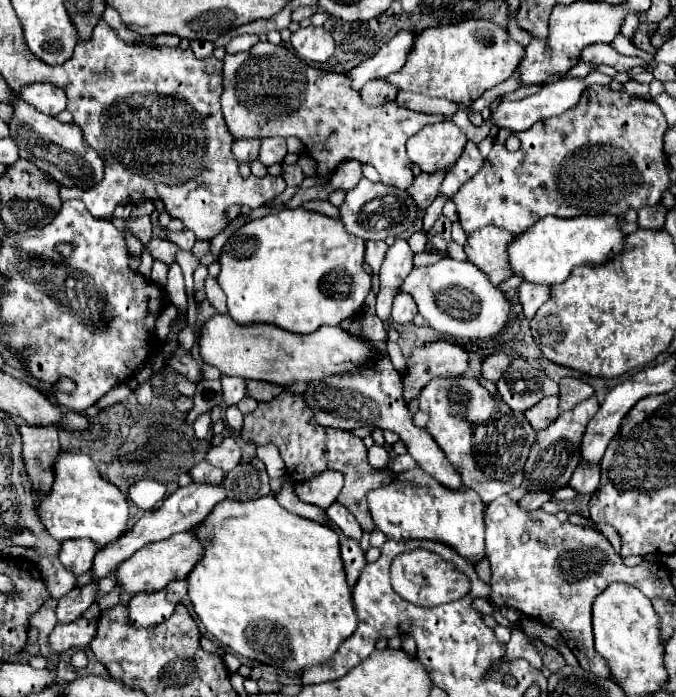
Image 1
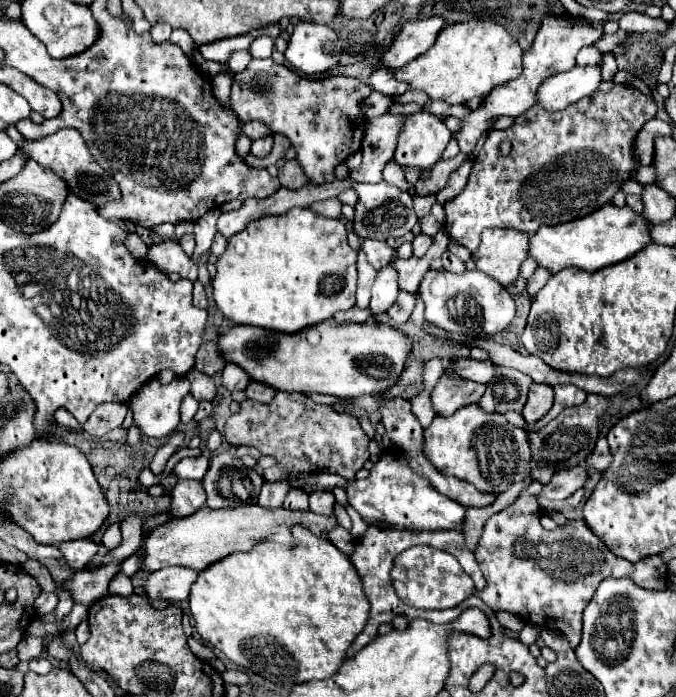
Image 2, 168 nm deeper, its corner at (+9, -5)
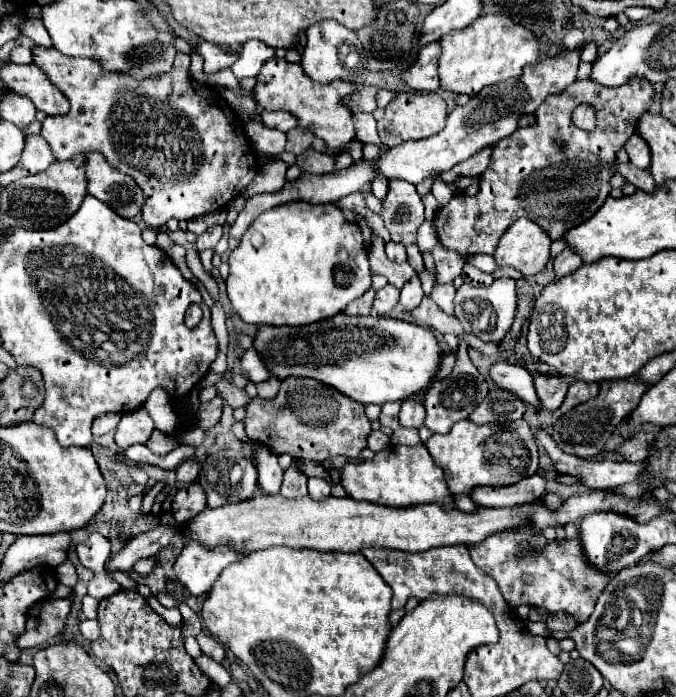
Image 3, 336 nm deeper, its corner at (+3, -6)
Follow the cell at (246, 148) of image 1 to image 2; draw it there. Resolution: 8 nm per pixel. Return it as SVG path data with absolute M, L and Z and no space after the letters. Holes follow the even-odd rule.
M249 121L249 123L243 125L243 133L245 133L251 141L255 141L255 139L259 139L259 137L271 135L271 129L267 129L267 127L265 127L263 123L259 123L259 121Z

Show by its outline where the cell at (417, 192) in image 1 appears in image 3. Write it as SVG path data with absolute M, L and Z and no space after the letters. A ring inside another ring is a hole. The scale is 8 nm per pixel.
M493 146L479 150L477 154L473 154L471 158L467 158L465 162L453 166L441 178L445 182L455 182L459 176L481 176L485 172L485 168L489 166L489 162L491 162L491 152L493 152Z

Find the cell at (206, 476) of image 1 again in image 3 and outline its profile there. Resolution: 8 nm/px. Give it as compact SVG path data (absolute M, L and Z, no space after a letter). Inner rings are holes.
M197 482L181 488L173 498L173 518L179 524L193 520L205 508L207 508L205 492L201 490L201 486Z

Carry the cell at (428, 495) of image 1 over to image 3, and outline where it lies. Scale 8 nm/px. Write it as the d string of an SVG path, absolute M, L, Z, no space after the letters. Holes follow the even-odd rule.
M423 442L415 446L389 446L367 462L347 462L341 470L341 486L353 500L369 500L383 506L415 506L433 502L439 502L447 510L453 506L445 474L433 462Z

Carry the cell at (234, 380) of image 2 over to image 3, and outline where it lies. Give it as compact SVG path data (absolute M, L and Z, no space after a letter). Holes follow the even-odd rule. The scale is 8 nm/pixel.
M249 348L243 354L243 358L241 358L241 370L247 376L247 380L251 380L255 384L259 384L259 382L263 382L263 380L267 380L271 376L269 370L265 370L265 364L261 362L261 358L259 358L259 354L257 354L255 348Z

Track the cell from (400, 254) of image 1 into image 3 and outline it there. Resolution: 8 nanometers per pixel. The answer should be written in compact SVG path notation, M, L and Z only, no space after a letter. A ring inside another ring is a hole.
M387 284L385 288L377 290L377 296L373 300L373 314L379 314L379 316L385 316L389 314L399 302L399 290L391 284Z

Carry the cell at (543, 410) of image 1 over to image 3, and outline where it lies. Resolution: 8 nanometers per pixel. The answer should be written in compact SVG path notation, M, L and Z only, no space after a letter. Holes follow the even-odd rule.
M537 374L535 376L535 390L537 396L543 404L543 410L557 410L561 406L561 402L565 400L567 394L567 380L563 376L555 376L555 374Z

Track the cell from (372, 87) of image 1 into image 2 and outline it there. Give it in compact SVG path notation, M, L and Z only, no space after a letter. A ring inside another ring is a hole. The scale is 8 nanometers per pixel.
M381 67L371 75L371 79L369 79L369 87L371 87L373 91L377 91L377 93L391 95L391 97L393 97L393 95L403 95L403 93L409 89L409 85L405 85L405 83L393 79L391 71L381 69Z

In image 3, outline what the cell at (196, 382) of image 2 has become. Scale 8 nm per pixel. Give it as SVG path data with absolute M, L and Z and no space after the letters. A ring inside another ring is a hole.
M219 380L215 386L217 386L217 392L231 408L245 408L251 402L247 392L243 388L237 388L235 384L227 384L225 380Z

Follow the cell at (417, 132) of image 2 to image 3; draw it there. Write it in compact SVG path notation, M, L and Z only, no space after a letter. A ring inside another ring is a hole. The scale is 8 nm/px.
M415 90L395 92L393 100L385 106L385 116L377 120L377 132L385 146L399 146L405 140L429 138L443 130L447 118L447 104L439 94L419 94Z

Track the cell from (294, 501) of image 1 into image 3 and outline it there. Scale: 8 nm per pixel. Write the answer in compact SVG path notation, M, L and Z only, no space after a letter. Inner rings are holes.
M249 442L251 452L251 460L257 466L257 480L261 484L261 488L267 494L279 494L281 482L283 482L283 470L277 464L279 454L273 452L273 448L261 444L261 442Z

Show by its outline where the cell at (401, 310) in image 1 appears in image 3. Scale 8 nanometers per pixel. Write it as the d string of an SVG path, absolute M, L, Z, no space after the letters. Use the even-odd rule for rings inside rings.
M413 274L413 278L401 288L401 306L405 310L413 310L419 302L423 300L423 290L421 290L421 280L417 274Z

